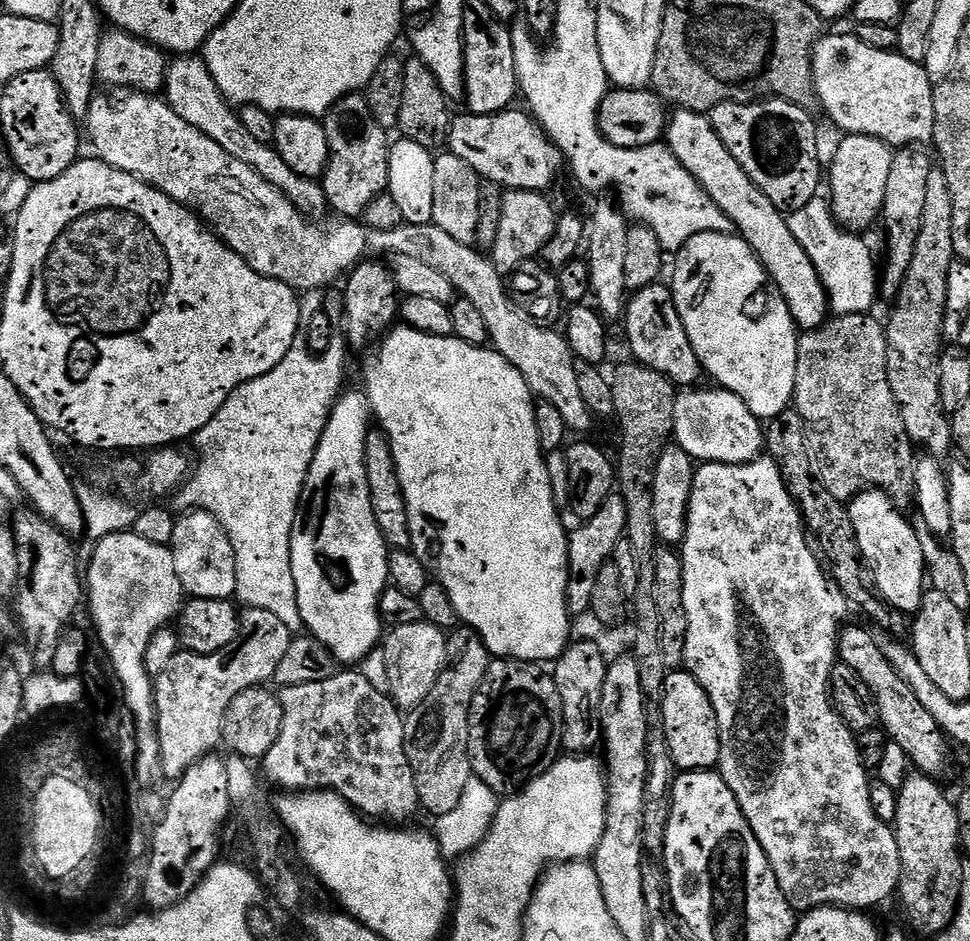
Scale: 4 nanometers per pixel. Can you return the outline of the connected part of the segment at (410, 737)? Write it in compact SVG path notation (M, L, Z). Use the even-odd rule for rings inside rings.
M460 626L448 636L448 660L447 664L441 671L437 681L427 689L423 694L424 701L413 710L412 713L407 713L404 721L404 745L406 746L406 754L410 758L410 766L414 770L414 782L418 786L418 798L420 799L420 807L426 813L432 812L433 817L441 816L442 814L450 814L450 810L454 810L454 806L458 806L458 802L462 799L462 790L466 790L466 782L474 779L472 775L472 763L470 762L470 754L468 753L468 715L472 712L472 699L478 690L478 686L482 686L482 678L486 678L486 670L491 666L493 657L490 655L488 647L482 642L482 638L467 626Z

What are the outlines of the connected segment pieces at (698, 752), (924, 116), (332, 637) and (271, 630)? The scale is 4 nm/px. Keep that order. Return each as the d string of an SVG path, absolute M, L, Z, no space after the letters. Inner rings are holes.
M686 670L672 672L664 683L664 701L660 707L660 713L664 719L663 733L668 743L668 749L680 772L706 772L715 769L720 763L720 731L718 730L718 718L714 714L714 706L702 690L699 682Z
M855 34L848 36L821 35L818 50L812 53L812 91L820 99L824 112L841 128L841 133L850 136L878 138L893 150L909 146L924 146L934 134L934 82L928 77L923 63L899 56L899 51L874 50L866 46Z
M335 404L326 430L318 442L314 462L300 495L300 508L290 542L290 558L294 570L294 586L298 594L298 610L305 629L318 638L344 666L356 666L378 648L382 640L380 595L389 587L388 558L390 547L376 521L377 505L372 503L366 474L366 440L372 428L369 411L350 410L344 415L344 448L340 448L340 407Z
M244 608L238 634L230 646L209 656L180 651L170 666L155 677L156 726L160 743L159 775L178 778L204 756L213 755L224 739L226 710L242 690L267 685L278 670L278 662L290 650L294 634L270 610Z

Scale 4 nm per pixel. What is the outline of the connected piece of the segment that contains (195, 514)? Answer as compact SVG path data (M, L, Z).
M188 510L177 519L174 526L174 538L171 542L174 554L174 570L178 570L178 582L182 582L185 593L192 598L218 598L219 600L232 600L238 586L238 570L234 558L234 546L230 546L230 538L226 530L222 530L222 522L214 518L214 514L199 510Z

